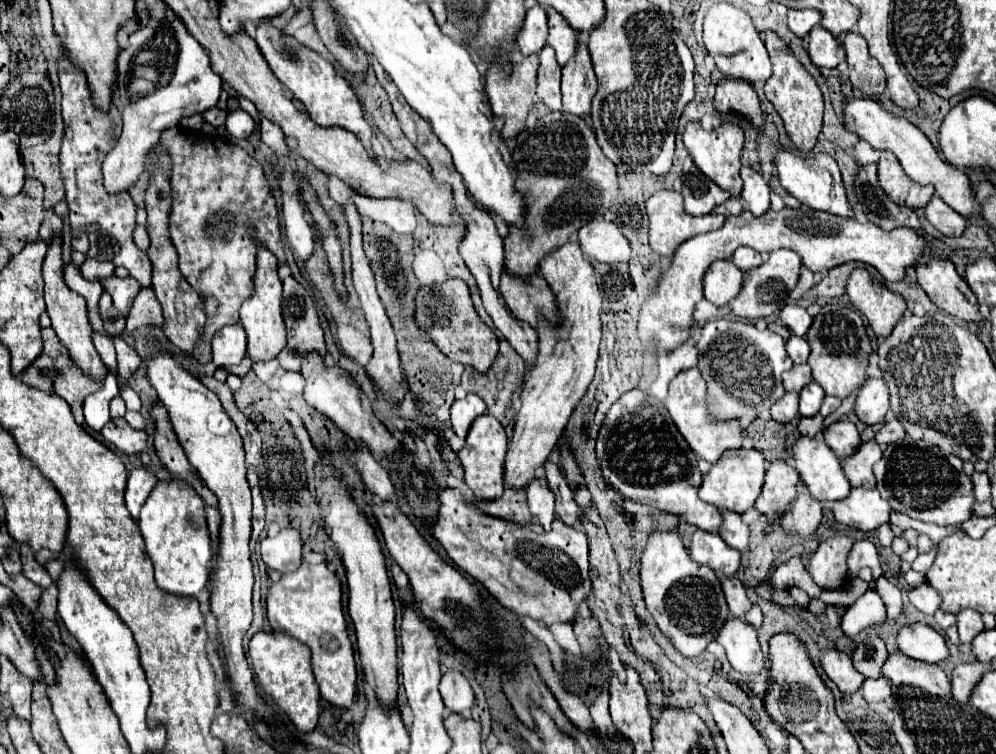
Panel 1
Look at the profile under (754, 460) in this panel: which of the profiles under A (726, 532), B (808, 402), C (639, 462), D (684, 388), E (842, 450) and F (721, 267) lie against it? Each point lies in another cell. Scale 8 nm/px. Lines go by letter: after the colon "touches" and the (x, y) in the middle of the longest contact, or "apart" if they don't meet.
A: touches (731, 510)
B: apart
C: touches (702, 499)
D: touches (727, 450)
E: apart
F: apart

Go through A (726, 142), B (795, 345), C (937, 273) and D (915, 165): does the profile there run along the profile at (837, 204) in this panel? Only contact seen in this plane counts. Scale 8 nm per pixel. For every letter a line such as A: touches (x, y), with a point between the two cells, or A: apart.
A: apart
B: apart
C: apart
D: apart

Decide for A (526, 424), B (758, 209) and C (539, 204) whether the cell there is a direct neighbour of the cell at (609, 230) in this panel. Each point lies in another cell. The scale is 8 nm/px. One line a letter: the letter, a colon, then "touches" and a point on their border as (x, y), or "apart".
A: touches (583, 252)
B: apart
C: touches (587, 222)

